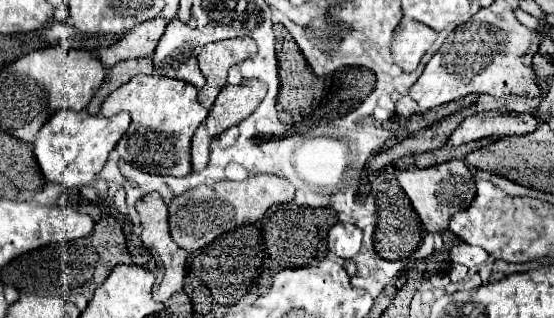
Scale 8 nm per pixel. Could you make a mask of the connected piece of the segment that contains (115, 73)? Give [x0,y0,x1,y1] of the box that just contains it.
[87,57,153,115]

